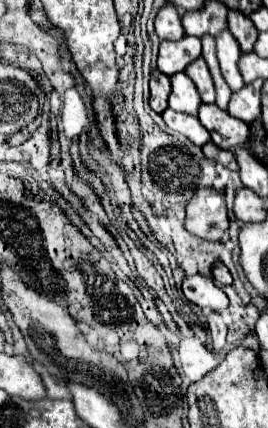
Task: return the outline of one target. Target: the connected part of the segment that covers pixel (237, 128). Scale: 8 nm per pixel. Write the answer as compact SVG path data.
M202 103L198 111L198 119L210 131L212 141L222 149L230 149L234 145L248 141L250 135L248 125L244 121L230 117L226 111L218 109L216 105Z

